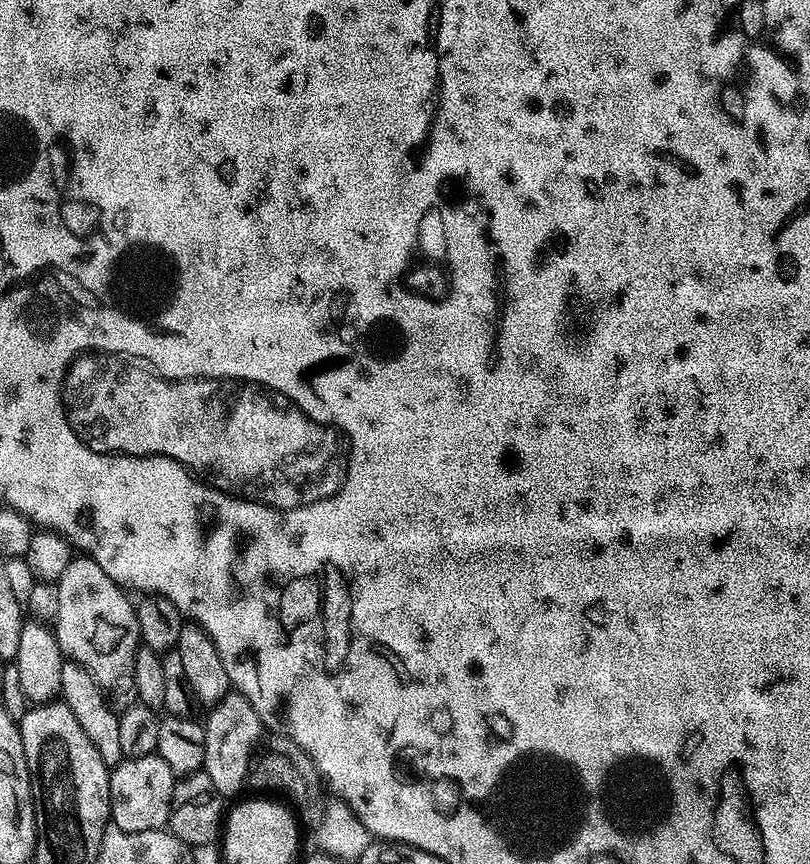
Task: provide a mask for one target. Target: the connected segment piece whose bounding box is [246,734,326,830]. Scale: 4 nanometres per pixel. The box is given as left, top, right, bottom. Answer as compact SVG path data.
M272 734L261 739L255 752L252 753L246 784L249 789L257 788L260 791L257 793L260 794L285 792L289 796L287 799L290 801L291 807L298 813L299 823L305 829L319 829L326 803L326 795L324 796L326 785L319 770L314 766L314 762L306 754L306 750L298 747L288 736Z

